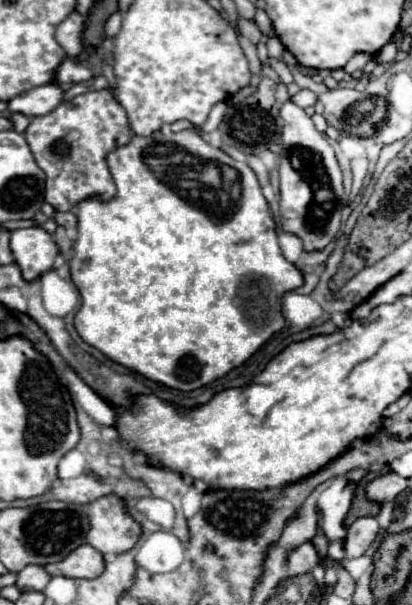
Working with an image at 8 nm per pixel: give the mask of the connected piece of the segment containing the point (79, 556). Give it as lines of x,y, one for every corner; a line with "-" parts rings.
90,544
78,546
78,550
72,550
62,562
44,566
52,576
68,576
68,578
98,578
104,568
106,560
104,556

